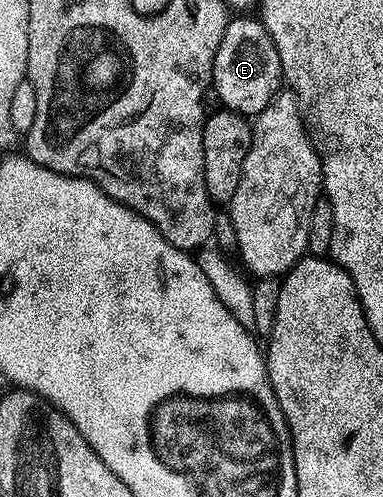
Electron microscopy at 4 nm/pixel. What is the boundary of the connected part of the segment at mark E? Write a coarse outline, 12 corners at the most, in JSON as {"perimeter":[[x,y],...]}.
{"perimeter":[[229,18],[214,95],[255,117],[281,90],[278,49],[259,18]]}

